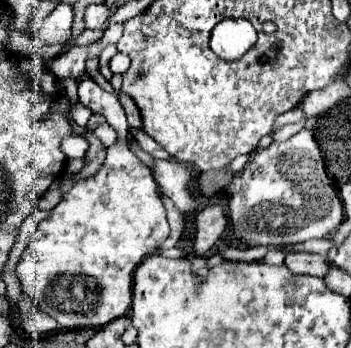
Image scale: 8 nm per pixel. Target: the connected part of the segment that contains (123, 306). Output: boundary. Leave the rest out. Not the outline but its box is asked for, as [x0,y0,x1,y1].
[16,74,170,330]

